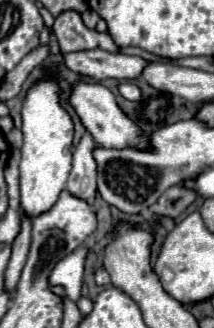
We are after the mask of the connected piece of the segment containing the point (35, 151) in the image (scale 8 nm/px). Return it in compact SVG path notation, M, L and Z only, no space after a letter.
M50 68L46 70L44 80L36 80L24 98L22 106L22 160L20 160L20 208L26 216L34 218L50 210L66 186L70 168L72 168L72 136L74 122L68 110L62 106L60 86Z

